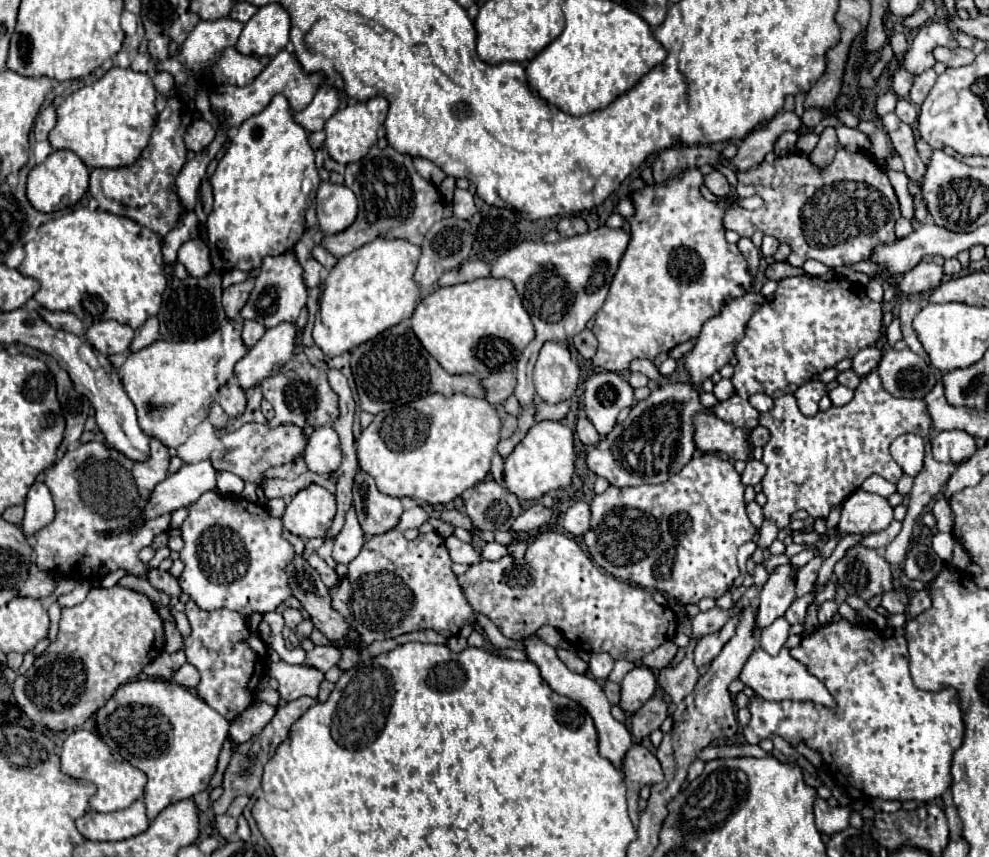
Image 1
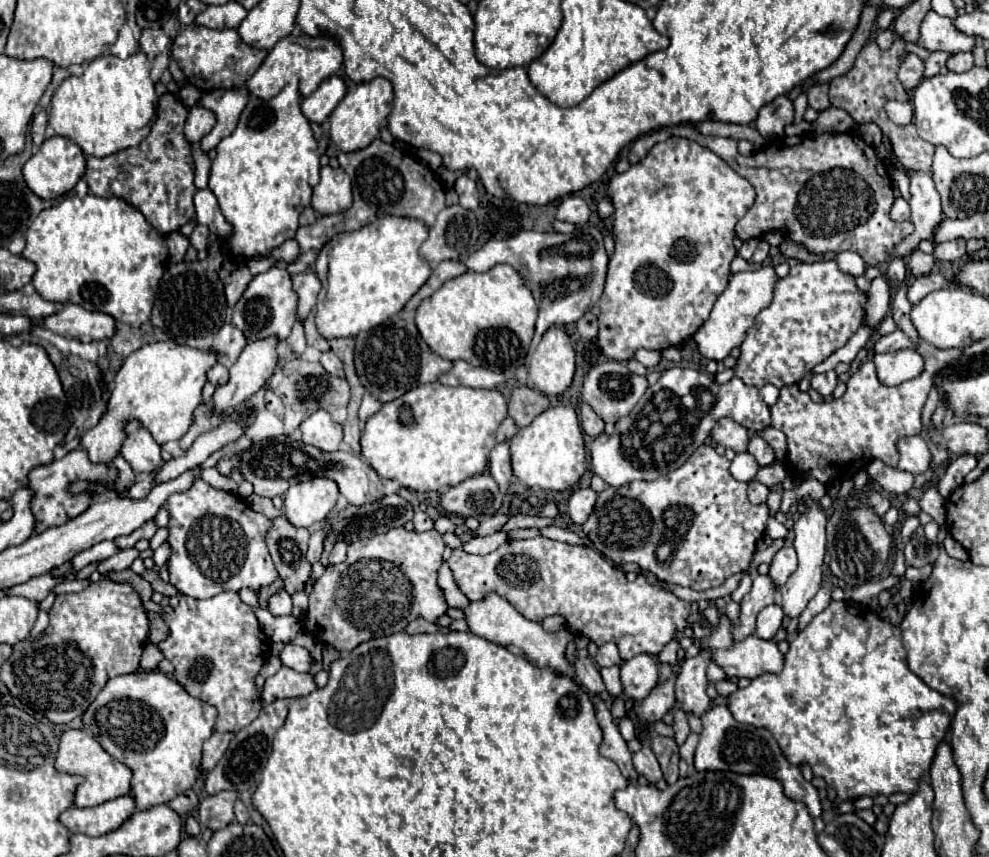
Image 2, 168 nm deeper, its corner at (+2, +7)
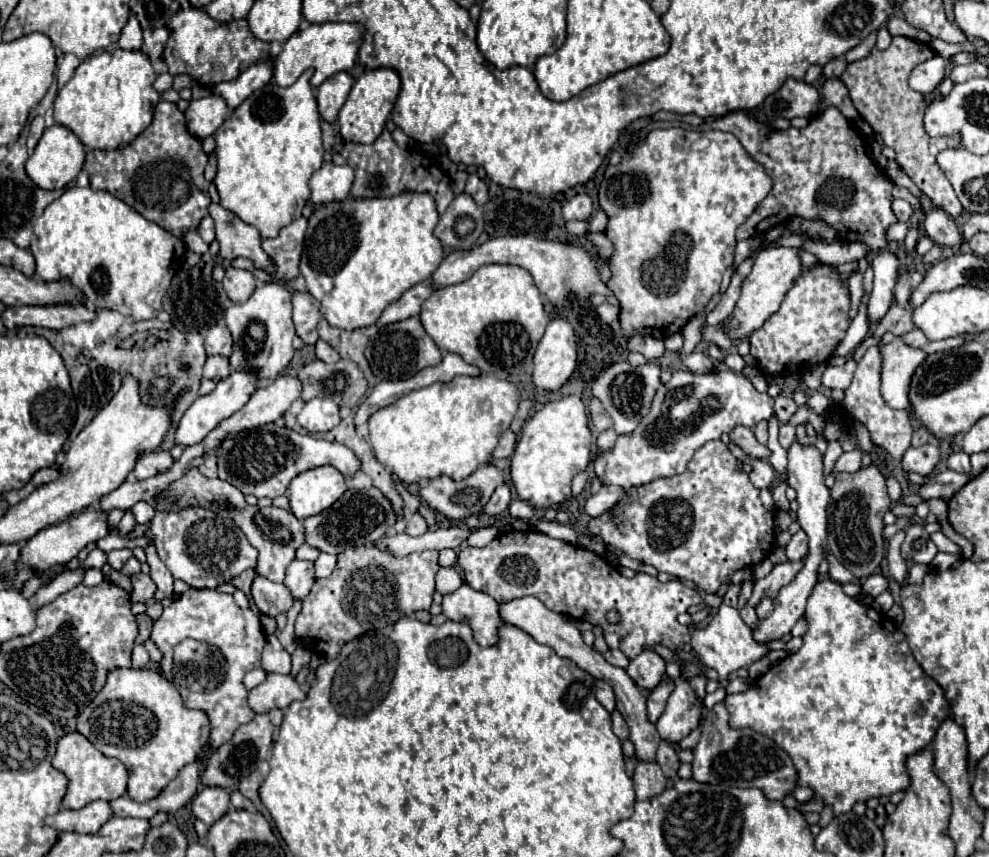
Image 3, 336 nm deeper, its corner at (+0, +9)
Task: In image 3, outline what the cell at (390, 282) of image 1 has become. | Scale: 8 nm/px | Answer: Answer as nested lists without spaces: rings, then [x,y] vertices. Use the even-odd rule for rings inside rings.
[[[401,193],[389,199],[355,201],[347,197],[339,203],[327,203],[315,209],[309,217],[305,251],[301,259],[301,275],[307,281],[307,291],[321,303],[321,315],[331,327],[345,331],[375,325],[387,305],[395,303],[407,289],[431,277],[443,261],[443,245],[435,239],[433,229],[439,221],[435,201],[427,193]]]

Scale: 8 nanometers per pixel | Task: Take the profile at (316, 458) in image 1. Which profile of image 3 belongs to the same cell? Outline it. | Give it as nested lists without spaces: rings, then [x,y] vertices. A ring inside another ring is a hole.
[[[317,397],[315,401],[305,403],[297,415],[297,423],[309,433],[331,431],[339,425],[339,421],[339,407],[333,401],[327,401],[327,397]]]

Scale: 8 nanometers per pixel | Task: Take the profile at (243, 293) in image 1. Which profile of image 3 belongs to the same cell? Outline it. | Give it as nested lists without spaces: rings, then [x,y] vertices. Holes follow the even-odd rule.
[[[235,267],[227,269],[223,279],[223,289],[233,303],[245,303],[249,295],[255,291],[255,287],[257,287],[257,281],[251,271],[235,269]]]

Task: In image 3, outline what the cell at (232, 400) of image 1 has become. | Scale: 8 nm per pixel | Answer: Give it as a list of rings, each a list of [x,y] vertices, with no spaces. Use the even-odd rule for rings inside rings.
[[[215,355],[215,357],[207,357],[207,363],[203,367],[203,377],[205,379],[211,379],[211,381],[221,381],[221,379],[227,379],[231,375],[231,365],[229,365],[229,357],[221,357],[221,355]]]

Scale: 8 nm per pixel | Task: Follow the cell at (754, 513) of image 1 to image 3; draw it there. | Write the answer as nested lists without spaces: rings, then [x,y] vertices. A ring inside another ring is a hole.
[[[753,459],[751,465],[753,465],[753,469],[749,473],[751,483],[759,489],[769,489],[771,483],[775,481],[775,469],[767,461],[761,461],[761,459]]]

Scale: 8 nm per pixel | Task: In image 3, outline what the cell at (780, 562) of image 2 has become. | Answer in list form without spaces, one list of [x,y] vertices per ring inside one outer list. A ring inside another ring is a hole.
[[[803,531],[795,533],[785,547],[785,555],[789,561],[801,561],[807,555],[807,535]]]

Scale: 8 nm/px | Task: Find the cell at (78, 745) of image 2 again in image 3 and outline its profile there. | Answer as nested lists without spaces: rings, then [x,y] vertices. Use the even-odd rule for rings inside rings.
[[[77,731],[67,733],[59,739],[57,753],[53,757],[53,767],[69,777],[69,787],[63,797],[63,807],[67,807],[67,809],[81,809],[97,799],[113,801],[113,799],[123,797],[123,793],[127,791],[129,773],[127,773],[125,765],[121,761],[115,761],[115,759],[99,753],[95,749],[95,745],[91,745],[91,741],[87,741],[87,737],[83,737]]]

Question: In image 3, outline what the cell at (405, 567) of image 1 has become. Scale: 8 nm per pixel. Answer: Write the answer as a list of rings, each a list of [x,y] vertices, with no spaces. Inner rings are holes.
[[[373,543],[359,545],[355,549],[347,549],[339,555],[335,571],[325,577],[317,579],[311,593],[303,599],[303,609],[297,615],[295,621],[295,633],[297,639],[309,647],[311,651],[325,653],[325,657],[335,659],[341,651],[341,647],[355,637],[371,631],[371,629],[381,629],[385,625],[393,625],[403,617],[413,617],[417,611],[429,611],[433,603],[433,593],[435,593],[435,575],[439,571],[439,551],[417,551],[407,557],[395,557],[393,553],[379,549]]]

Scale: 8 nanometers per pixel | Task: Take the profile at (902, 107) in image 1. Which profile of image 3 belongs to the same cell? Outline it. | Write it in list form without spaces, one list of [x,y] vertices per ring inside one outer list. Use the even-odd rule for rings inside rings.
[[[893,37],[889,49],[885,51],[871,49],[871,53],[865,59],[849,63],[839,79],[849,89],[851,101],[860,116],[873,127],[875,133],[881,135],[887,147],[895,149],[897,153],[895,161],[911,177],[911,181],[933,201],[933,205],[943,207],[951,217],[961,217],[963,207],[959,205],[959,199],[955,197],[949,179],[935,161],[939,151],[949,147],[953,149],[961,147],[959,137],[937,137],[937,139],[927,137],[923,129],[923,109],[927,107],[927,101],[921,93],[915,93],[907,85],[911,69],[933,55],[935,53],[925,43],[917,43],[909,37]]]

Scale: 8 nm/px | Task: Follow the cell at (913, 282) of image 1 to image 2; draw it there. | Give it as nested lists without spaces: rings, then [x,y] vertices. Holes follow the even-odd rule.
[[[915,249],[915,251],[909,255],[907,265],[909,265],[909,269],[911,269],[911,273],[913,273],[915,277],[927,275],[927,273],[931,273],[931,269],[933,269],[933,265],[935,265],[935,257],[933,257],[931,253],[921,253],[919,249]]]

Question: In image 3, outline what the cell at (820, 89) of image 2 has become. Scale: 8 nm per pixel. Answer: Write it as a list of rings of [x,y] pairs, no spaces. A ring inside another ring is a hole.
[[[839,57],[839,59],[835,59],[835,61],[829,61],[829,63],[823,67],[823,75],[825,75],[825,79],[837,79],[837,77],[843,73],[845,67],[847,67],[847,63],[843,61],[843,57]]]

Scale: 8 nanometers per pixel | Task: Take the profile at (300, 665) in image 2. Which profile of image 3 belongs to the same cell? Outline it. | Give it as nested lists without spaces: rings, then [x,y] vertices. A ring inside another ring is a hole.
[[[267,635],[267,645],[263,649],[263,669],[267,673],[291,673],[291,653],[281,647],[275,635]]]

